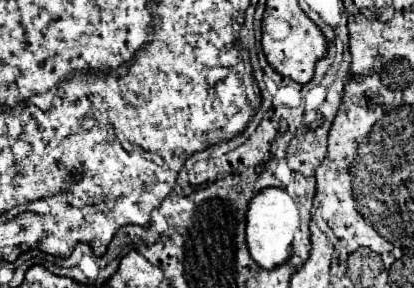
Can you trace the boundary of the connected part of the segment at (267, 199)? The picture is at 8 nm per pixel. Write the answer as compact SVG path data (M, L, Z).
M275 186L263 188L249 200L245 240L251 258L261 268L275 268L289 260L289 256L293 254L293 236L297 230L299 230L299 210L293 198L283 188Z

